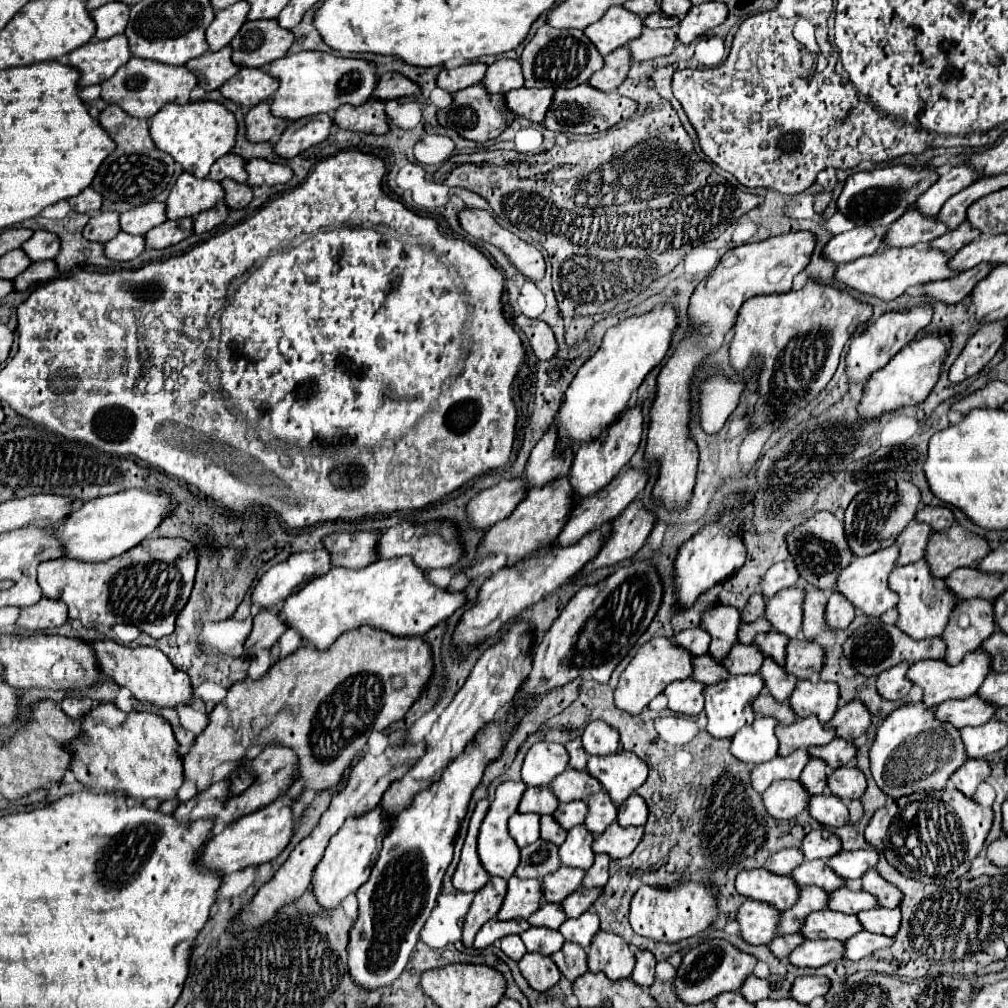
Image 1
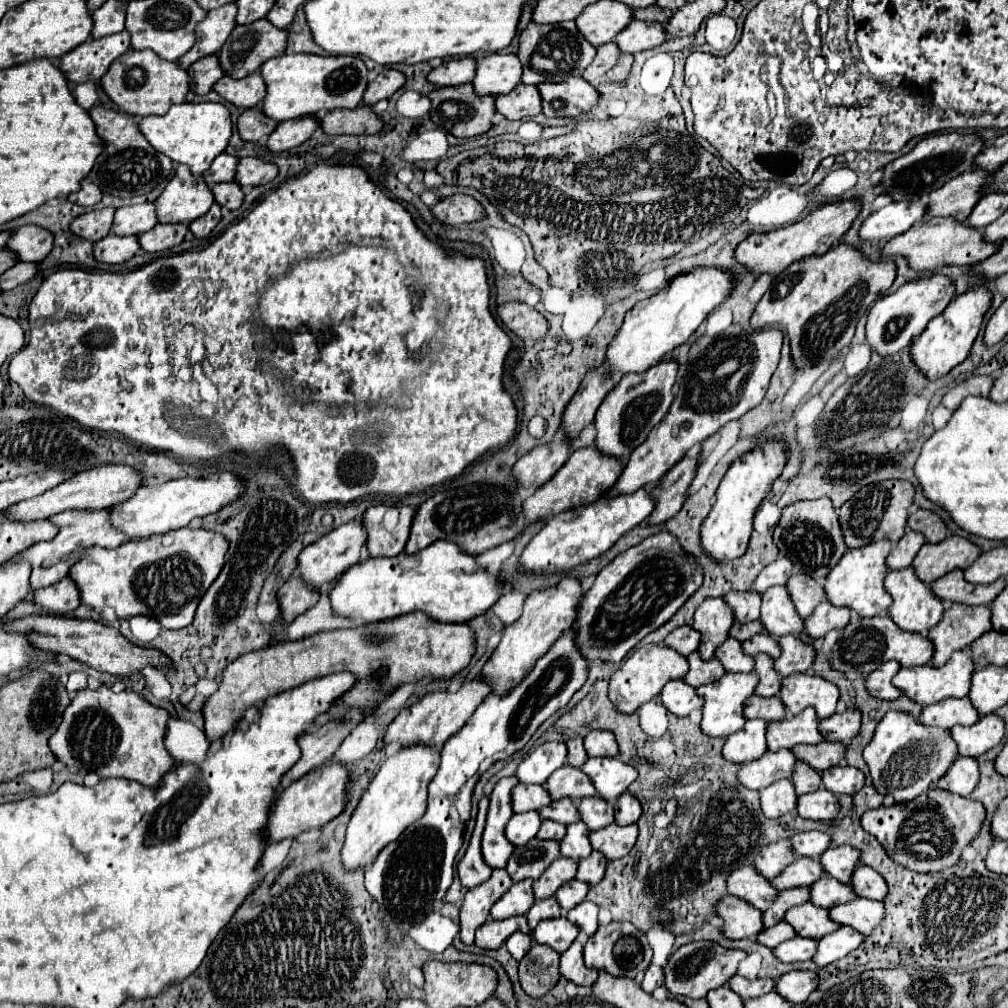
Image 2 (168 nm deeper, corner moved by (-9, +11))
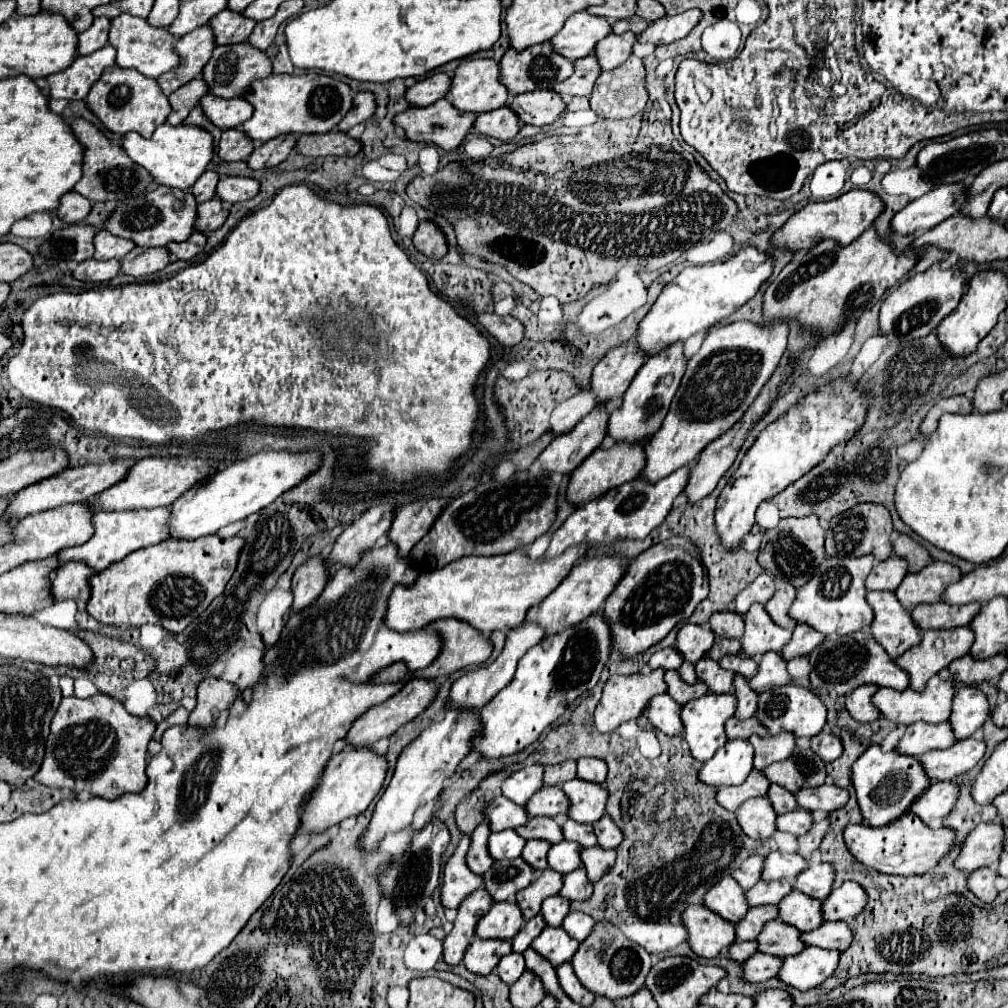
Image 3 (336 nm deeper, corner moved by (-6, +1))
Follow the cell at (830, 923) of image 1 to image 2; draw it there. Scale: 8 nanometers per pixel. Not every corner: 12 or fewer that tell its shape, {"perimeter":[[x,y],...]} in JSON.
{"perimeter":[[811,901],[791,907],[785,921],[797,935],[821,939],[839,929]]}

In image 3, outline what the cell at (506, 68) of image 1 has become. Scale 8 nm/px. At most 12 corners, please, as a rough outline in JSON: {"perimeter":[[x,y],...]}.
{"perimeter":[[494,59],[462,61],[448,99],[460,111],[506,105]]}

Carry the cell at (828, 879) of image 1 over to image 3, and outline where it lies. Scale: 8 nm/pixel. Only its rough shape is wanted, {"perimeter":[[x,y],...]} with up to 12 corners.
{"perimeter":[[788,879],[758,881],[748,905],[776,905],[792,891]]}

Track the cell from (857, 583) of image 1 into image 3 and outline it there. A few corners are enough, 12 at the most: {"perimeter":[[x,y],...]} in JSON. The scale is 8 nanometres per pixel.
{"perimeter":[[828,557],[788,617],[824,637],[872,623],[874,557]]}

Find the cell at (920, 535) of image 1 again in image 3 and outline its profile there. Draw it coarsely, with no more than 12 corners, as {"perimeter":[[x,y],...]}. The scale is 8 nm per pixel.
{"perimeter":[[890,557],[872,567],[868,591],[894,591],[906,561]]}

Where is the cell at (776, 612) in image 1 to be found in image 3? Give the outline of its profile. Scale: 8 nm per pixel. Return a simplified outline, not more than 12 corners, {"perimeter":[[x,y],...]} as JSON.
{"perimeter":[[764,605],[744,613],[740,653],[760,657],[782,649],[792,637]]}

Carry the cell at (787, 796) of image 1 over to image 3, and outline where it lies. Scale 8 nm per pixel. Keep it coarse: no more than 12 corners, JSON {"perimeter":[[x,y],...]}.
{"perimeter":[[766,797],[736,809],[740,829],[752,839],[776,831],[776,813]]}

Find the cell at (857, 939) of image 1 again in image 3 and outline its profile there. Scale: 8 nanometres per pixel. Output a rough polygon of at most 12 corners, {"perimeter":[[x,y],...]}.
{"perimeter":[[806,947],[776,977],[810,991],[834,973],[838,951]]}

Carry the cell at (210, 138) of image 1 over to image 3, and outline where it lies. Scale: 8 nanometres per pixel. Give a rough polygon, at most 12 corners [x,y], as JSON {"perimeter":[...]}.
{"perimeter":[[164,123],[124,135],[156,185],[192,189],[214,155],[212,135]]}

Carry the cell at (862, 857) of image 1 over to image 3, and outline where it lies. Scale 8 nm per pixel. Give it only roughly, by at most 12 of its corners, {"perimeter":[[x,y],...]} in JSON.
{"perimeter":[[830,863],[804,869],[794,889],[824,901],[834,883]]}

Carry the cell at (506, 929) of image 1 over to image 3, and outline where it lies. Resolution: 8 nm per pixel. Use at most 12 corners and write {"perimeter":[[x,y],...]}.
{"perimeter":[[474,939],[464,953],[464,967],[488,975],[512,953],[500,939]]}

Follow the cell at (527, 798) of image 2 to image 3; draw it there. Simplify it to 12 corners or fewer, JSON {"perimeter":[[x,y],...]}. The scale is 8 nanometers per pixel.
{"perimeter":[[506,797],[490,801],[484,817],[490,831],[528,823],[526,809]]}

